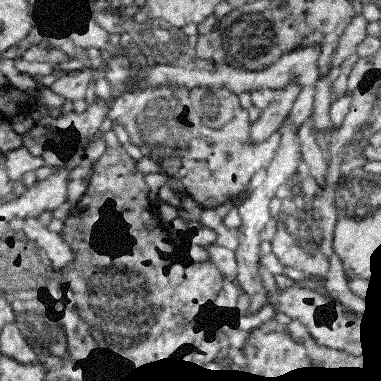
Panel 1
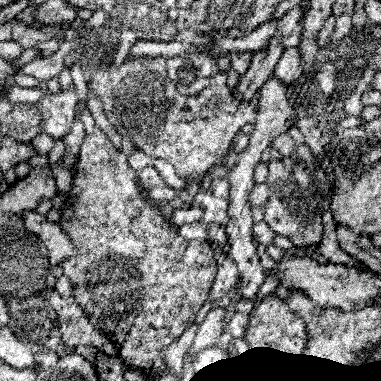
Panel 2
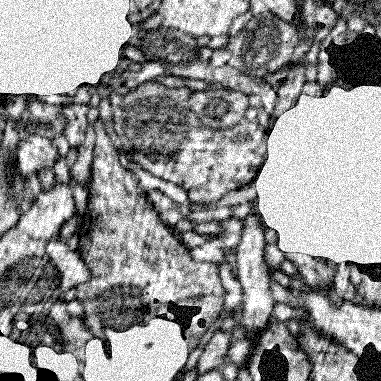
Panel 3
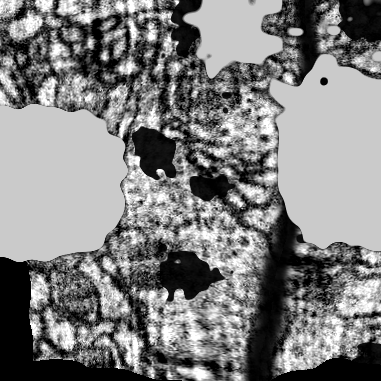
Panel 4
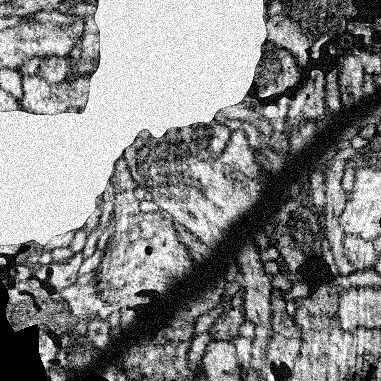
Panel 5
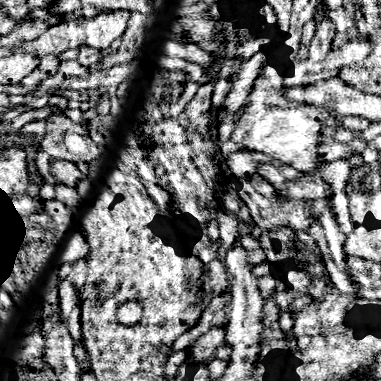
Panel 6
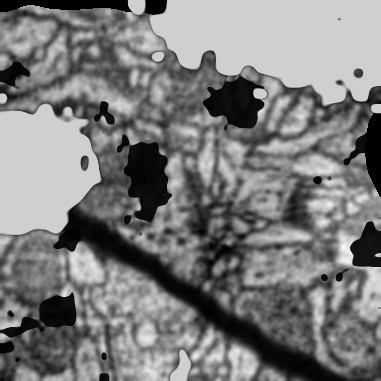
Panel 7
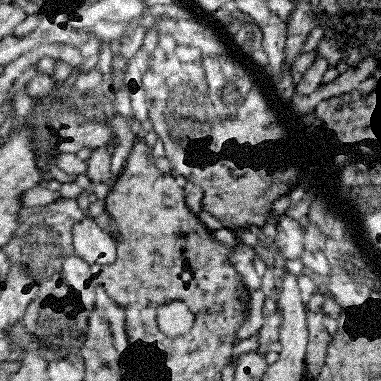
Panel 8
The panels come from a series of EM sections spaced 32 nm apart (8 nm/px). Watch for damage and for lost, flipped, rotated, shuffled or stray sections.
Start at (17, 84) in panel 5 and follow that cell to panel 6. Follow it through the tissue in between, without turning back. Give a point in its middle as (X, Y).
(50, 63)

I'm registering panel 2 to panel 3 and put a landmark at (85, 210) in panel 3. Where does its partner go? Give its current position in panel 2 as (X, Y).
(68, 189)

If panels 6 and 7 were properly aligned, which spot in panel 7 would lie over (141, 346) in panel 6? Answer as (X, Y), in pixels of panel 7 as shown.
(159, 366)

